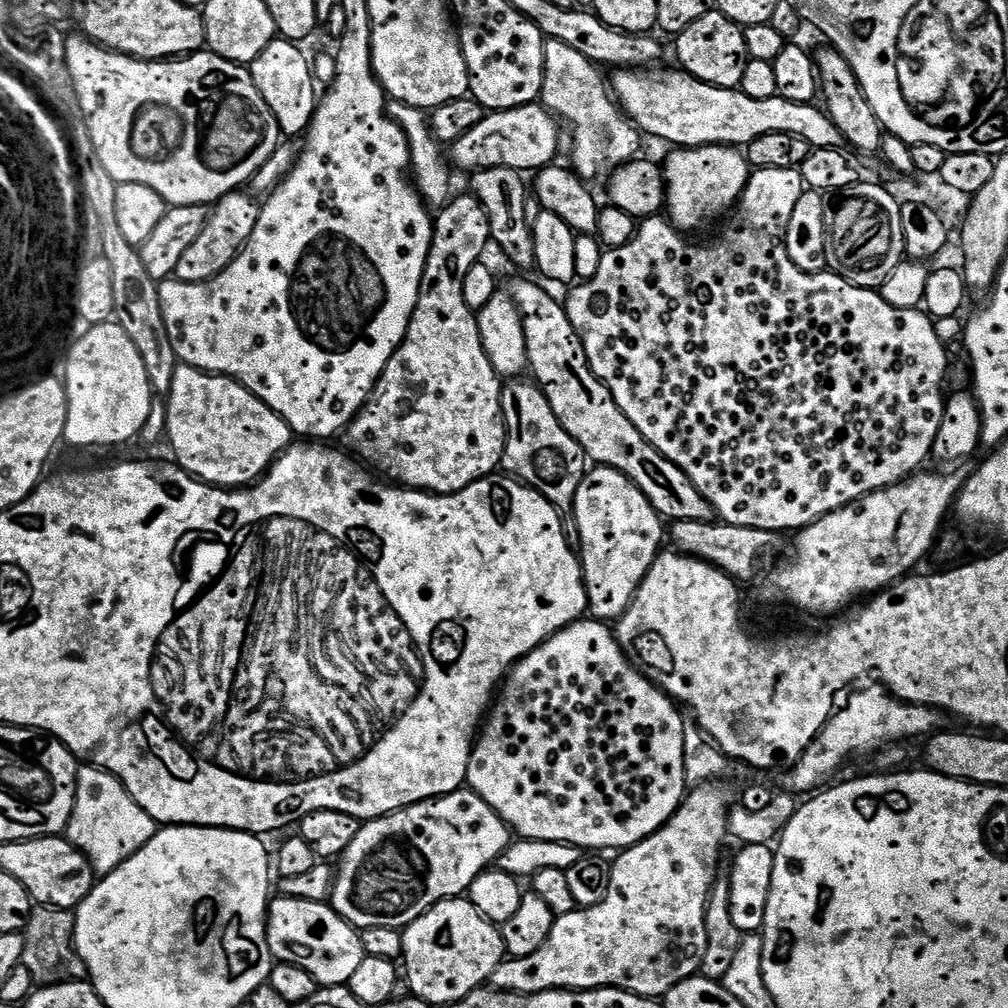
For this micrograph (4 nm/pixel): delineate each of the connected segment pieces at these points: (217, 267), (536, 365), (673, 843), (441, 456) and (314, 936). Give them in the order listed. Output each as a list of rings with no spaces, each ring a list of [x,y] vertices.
[[[237,190],[216,201],[202,234],[198,234],[198,238],[194,238],[194,246],[182,254],[176,267],[175,279],[182,282],[206,282],[226,270],[230,262],[234,262],[236,255],[246,246],[250,234],[254,234],[254,226],[258,226],[261,205],[255,204],[251,198],[247,191]]]
[[[516,280],[510,287],[510,295],[522,318],[531,379],[546,394],[550,410],[554,410],[554,418],[558,418],[566,434],[570,434],[570,438],[582,446],[585,457],[593,465],[626,474],[626,478],[630,478],[630,482],[634,482],[634,486],[638,486],[638,490],[650,498],[650,506],[654,506],[656,513],[665,521],[712,520],[714,513],[710,502],[702,498],[694,482],[690,482],[687,474],[674,466],[674,462],[650,446],[650,442],[642,438],[638,426],[634,426],[634,422],[622,414],[608,387],[594,374],[586,358],[586,346],[582,346],[582,338],[578,338],[574,322],[570,322],[567,307],[561,301],[559,304],[543,288],[545,285],[540,284],[532,280]]]
[[[709,782],[693,787],[685,795],[683,804],[669,818],[668,823],[663,828],[658,829],[650,838],[638,842],[633,848],[623,849],[617,855],[620,857],[611,861],[610,890],[606,890],[606,898],[602,898],[602,902],[598,902],[598,906],[577,907],[575,912],[565,916],[557,916],[554,926],[550,930],[550,938],[546,938],[546,942],[542,942],[542,946],[538,950],[534,950],[534,954],[514,956],[502,961],[498,970],[494,970],[490,981],[491,987],[498,992],[521,992],[527,996],[535,992],[549,992],[555,988],[567,988],[574,992],[586,992],[590,988],[620,988],[624,992],[633,992],[636,996],[663,998],[670,990],[674,990],[674,986],[678,986],[684,980],[697,975],[702,966],[702,958],[706,954],[706,922],[704,921],[704,915],[708,909],[708,898],[712,895],[714,881],[717,879],[717,877],[715,878],[716,859],[720,856],[720,843],[729,835],[730,803],[728,804],[727,794],[722,789],[715,788],[716,786],[715,783]]]
[[[471,194],[458,196],[449,199],[448,203],[435,213],[434,223],[432,225],[432,245],[430,246],[430,254],[426,258],[424,277],[420,283],[420,297],[416,303],[414,314],[408,323],[404,340],[398,346],[396,353],[390,358],[386,370],[382,370],[382,374],[372,391],[372,396],[364,403],[362,411],[352,419],[351,424],[346,429],[346,437],[348,436],[349,442],[352,443],[353,450],[351,449],[351,451],[365,465],[375,469],[381,477],[387,478],[389,481],[406,488],[415,488],[422,492],[430,492],[442,496],[448,496],[451,492],[460,492],[476,480],[482,480],[493,475],[501,467],[504,459],[504,443],[508,437],[508,432],[504,429],[504,411],[502,410],[502,402],[500,401],[502,380],[501,377],[497,376],[494,366],[484,349],[484,343],[480,337],[480,321],[477,313],[472,312],[470,306],[466,306],[466,298],[462,298],[462,285],[466,282],[466,274],[470,271],[470,266],[481,263],[483,256],[480,255],[487,248],[490,248],[492,238],[490,218],[477,196]]]
[[[277,895],[268,906],[268,945],[273,961],[302,966],[325,988],[346,986],[364,961],[360,932],[343,920],[331,903],[306,902]]]

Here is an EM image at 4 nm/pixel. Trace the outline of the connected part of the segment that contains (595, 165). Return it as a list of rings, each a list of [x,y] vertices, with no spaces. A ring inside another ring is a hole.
[[[545,39],[544,53],[546,66],[540,100],[553,116],[563,121],[566,128],[568,123],[572,131],[570,164],[576,175],[585,182],[592,182],[595,176],[603,177],[609,170],[637,159],[641,155],[642,133],[624,115],[610,87],[609,77],[603,76],[600,73],[603,71],[586,58],[586,54],[578,54],[578,50],[566,46],[566,42]]]

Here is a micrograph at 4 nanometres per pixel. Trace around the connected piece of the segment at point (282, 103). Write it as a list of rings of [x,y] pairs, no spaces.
[[[283,38],[274,39],[250,65],[254,86],[258,86],[258,94],[266,98],[266,106],[270,106],[274,118],[278,118],[281,133],[288,138],[303,137],[307,133],[318,103],[312,64],[308,61],[307,54],[300,48],[303,47],[299,43]]]

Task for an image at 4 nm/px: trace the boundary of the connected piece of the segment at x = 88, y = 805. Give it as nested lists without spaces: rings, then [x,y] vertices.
[[[80,768],[76,779],[74,814],[70,814],[66,838],[88,856],[88,861],[98,874],[107,874],[122,866],[122,862],[138,854],[138,850],[142,850],[142,846],[146,846],[157,831],[156,820],[150,818],[138,802],[134,802],[119,778],[104,768]]]

